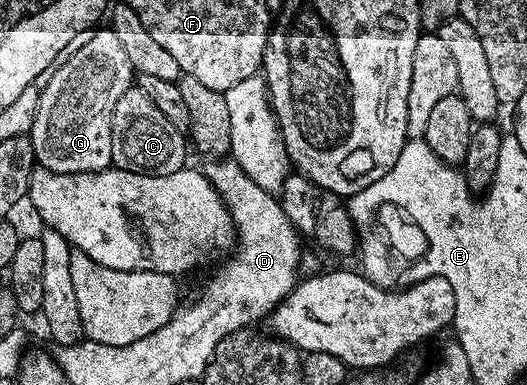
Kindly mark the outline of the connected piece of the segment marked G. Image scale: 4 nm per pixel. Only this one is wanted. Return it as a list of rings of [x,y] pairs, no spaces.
[[[109,27],[95,28],[85,40],[69,56],[59,60],[53,72],[45,78],[46,86],[41,86],[35,122],[32,123],[28,134],[34,148],[35,162],[56,175],[60,173],[93,175],[99,173],[101,169],[111,168],[112,111],[116,111],[120,95],[124,95],[124,91],[132,88],[132,82],[136,77],[132,63],[128,63],[128,54],[124,52],[124,46]]]

